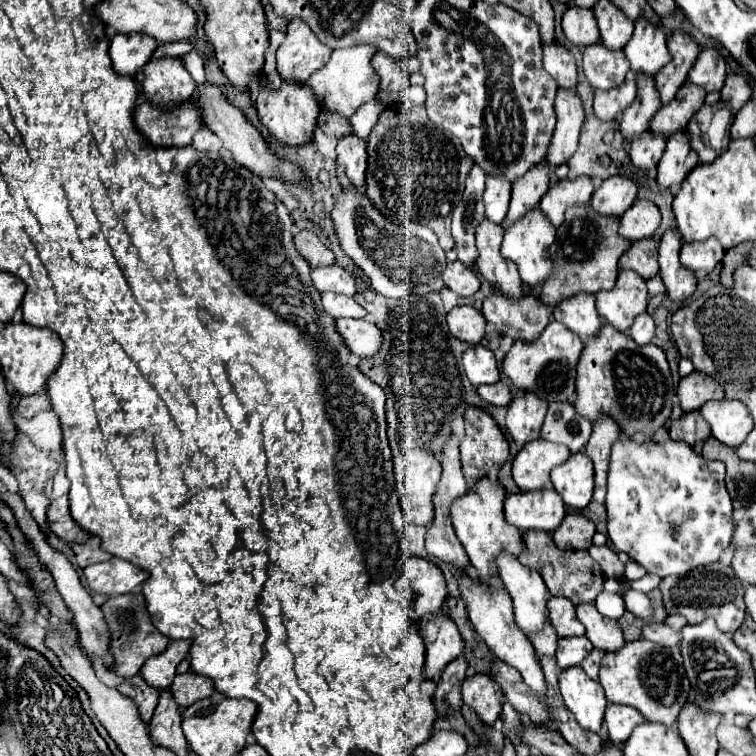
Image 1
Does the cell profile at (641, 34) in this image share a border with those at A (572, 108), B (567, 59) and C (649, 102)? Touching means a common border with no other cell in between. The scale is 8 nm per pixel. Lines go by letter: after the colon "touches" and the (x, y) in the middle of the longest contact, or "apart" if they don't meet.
A: apart
B: apart
C: touches (644, 72)

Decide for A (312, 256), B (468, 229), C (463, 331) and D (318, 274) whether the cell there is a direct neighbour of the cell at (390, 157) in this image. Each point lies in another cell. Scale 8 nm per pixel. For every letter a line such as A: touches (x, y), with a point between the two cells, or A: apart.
A: apart
B: touches (457, 205)
C: apart
D: apart

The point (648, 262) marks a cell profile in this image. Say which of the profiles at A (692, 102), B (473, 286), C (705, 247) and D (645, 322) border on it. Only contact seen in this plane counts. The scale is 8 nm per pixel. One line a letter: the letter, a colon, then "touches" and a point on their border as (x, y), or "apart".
A: apart
B: apart
C: apart
D: apart

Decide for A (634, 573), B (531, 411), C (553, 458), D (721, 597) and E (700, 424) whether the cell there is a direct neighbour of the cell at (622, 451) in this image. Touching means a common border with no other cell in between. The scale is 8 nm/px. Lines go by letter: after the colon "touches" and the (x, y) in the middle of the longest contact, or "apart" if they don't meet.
A: touches (639, 564)
B: apart
C: apart
D: touches (690, 569)
E: touches (682, 440)

